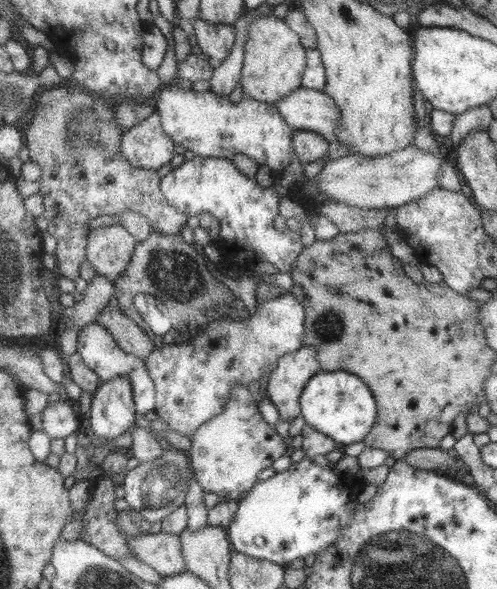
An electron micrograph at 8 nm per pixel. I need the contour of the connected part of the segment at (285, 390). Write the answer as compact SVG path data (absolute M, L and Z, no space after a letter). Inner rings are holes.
M301 346L297 351L282 355L276 368L272 369L265 393L278 409L281 419L290 422L300 414L301 392L305 384L321 371L316 355L314 347Z

